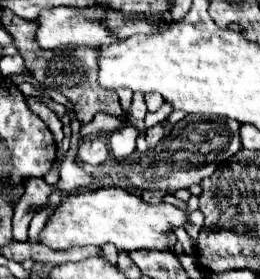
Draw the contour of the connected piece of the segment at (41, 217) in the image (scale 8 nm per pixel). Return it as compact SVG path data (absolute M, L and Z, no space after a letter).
M38 212L34 218L32 218L32 222L30 222L30 230L28 230L28 236L30 236L30 240L28 242L32 242L32 244L36 244L38 240L38 232L44 228L44 220L48 218L48 214L42 214L42 212Z

